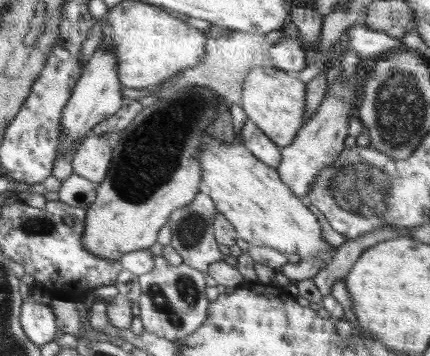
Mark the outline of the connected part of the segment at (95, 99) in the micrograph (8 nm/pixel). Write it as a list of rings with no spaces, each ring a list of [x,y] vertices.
[[[98,47],[85,64],[83,75],[75,84],[75,90],[71,92],[67,106],[63,108],[63,135],[59,136],[59,140],[61,140],[59,154],[68,152],[71,146],[74,146],[81,138],[86,138],[99,123],[102,123],[104,119],[114,115],[123,107],[122,88],[113,50]]]

